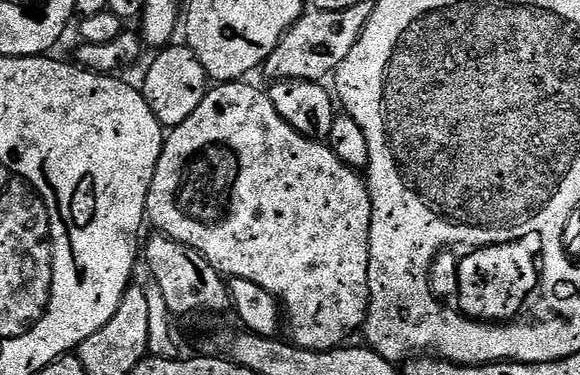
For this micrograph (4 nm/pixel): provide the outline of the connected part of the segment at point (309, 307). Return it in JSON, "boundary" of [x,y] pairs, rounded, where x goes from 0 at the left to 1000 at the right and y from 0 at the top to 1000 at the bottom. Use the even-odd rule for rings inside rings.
{"boundary":[[[421,213],[381,219],[367,227],[353,251],[348,277],[334,288],[328,320],[295,339],[283,371],[272,437],[266,448],[262,488],[255,504],[252,581],[271,603],[284,635],[321,651],[343,672],[378,731],[395,744],[438,747],[445,768],[459,768],[474,795],[481,795],[493,859],[503,867],[500,909],[505,923],[524,933],[576,933],[591,925],[607,888],[619,883],[634,845],[638,797],[634,789],[634,707],[638,704],[638,597],[641,595],[641,525],[633,483],[616,456],[590,427],[583,427],[578,397],[559,379],[543,379],[521,363],[472,288],[460,248],[441,229],[426,229]]]}

